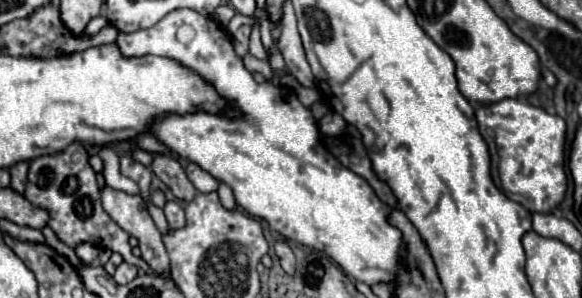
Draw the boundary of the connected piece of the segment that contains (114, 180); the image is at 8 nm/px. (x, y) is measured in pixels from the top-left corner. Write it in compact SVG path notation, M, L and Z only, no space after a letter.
M101 147L99 157L103 159L103 177L105 177L109 187L125 191L125 193L139 193L137 183L121 175L121 171L119 171L119 155L111 147Z

